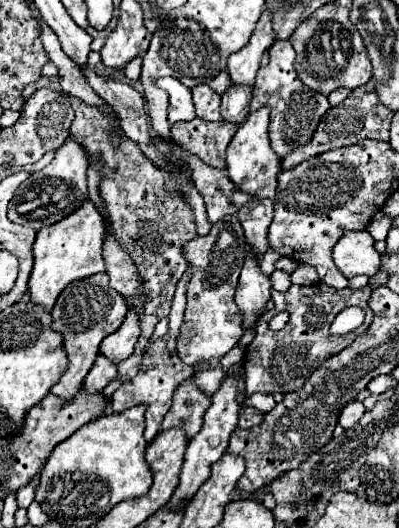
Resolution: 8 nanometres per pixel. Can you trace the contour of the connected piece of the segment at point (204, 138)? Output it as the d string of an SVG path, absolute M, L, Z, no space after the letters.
M197 117L189 123L171 125L171 135L177 145L217 169L225 169L225 151L235 131L237 127L233 127L231 123L205 123Z

